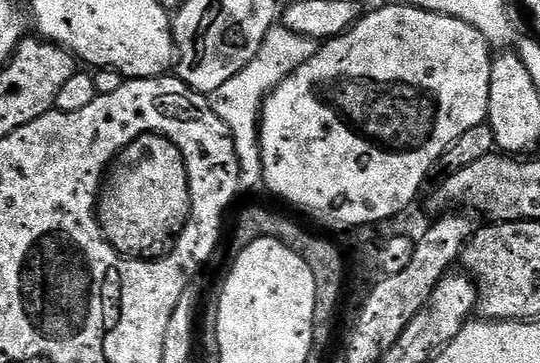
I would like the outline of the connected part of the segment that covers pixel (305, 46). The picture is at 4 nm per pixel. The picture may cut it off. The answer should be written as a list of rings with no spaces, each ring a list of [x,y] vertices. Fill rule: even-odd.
[[[282,24],[270,29],[257,51],[257,55],[229,83],[217,87],[217,91],[209,94],[213,111],[229,127],[229,135],[233,135],[233,147],[237,151],[239,164],[240,190],[260,188],[263,185],[263,164],[261,163],[261,147],[259,146],[259,117],[263,113],[263,104],[271,90],[277,88],[285,78],[301,63],[313,59],[317,42],[312,37],[297,35],[297,31],[289,31]]]

